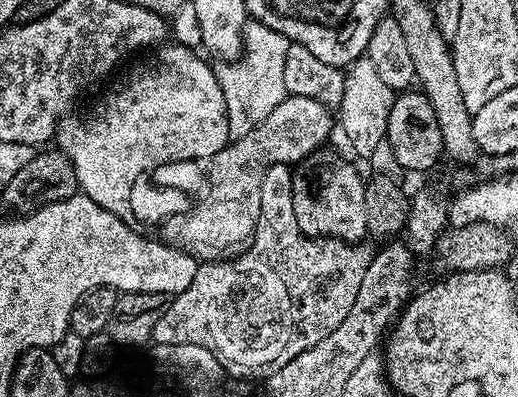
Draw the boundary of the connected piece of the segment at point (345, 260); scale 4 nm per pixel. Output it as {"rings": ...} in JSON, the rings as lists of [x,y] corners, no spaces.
{"rings":[[[276,163],[267,168],[261,182],[261,212],[257,222],[257,234],[254,235],[249,250],[244,251],[241,255],[235,255],[231,259],[202,262],[195,273],[195,281],[191,281],[191,285],[187,285],[187,289],[183,289],[183,293],[176,295],[165,308],[163,317],[159,317],[159,321],[155,321],[152,338],[154,344],[187,345],[190,343],[199,345],[212,353],[230,376],[250,375],[253,379],[262,378],[261,380],[264,380],[266,377],[274,375],[279,369],[283,369],[283,365],[287,365],[287,361],[299,357],[299,353],[311,349],[311,345],[319,345],[319,341],[323,341],[323,337],[335,333],[335,329],[339,329],[339,325],[343,325],[347,313],[351,313],[351,305],[355,305],[355,297],[359,297],[359,285],[363,285],[363,275],[369,267],[371,251],[368,251],[365,245],[352,243],[346,243],[343,247],[317,247],[317,243],[304,235],[299,229],[299,221],[295,221],[295,205],[293,204],[295,175],[289,171],[292,170],[288,163]]]}

